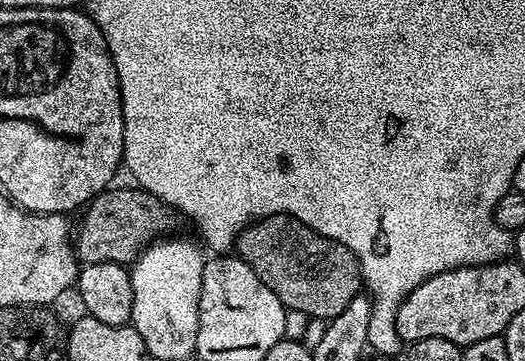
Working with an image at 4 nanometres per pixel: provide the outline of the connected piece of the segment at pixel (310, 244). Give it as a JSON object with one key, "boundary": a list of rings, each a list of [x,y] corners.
{"boundary":[[[269,215],[253,220],[238,234],[236,254],[252,269],[252,273],[256,273],[256,277],[260,277],[260,281],[264,281],[264,285],[268,285],[268,289],[272,289],[272,293],[276,293],[276,297],[280,297],[287,312],[299,311],[307,320],[334,319],[348,309],[348,301],[356,298],[364,287],[358,258],[349,247],[340,245],[338,239],[324,237],[321,231],[308,229],[308,225],[290,215]]]}

